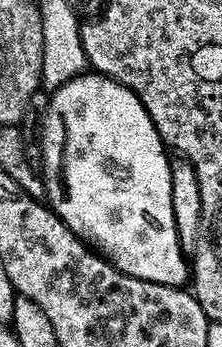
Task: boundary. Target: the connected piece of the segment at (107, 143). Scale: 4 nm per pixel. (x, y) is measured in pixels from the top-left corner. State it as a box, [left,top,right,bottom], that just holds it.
[39,70,191,287]

